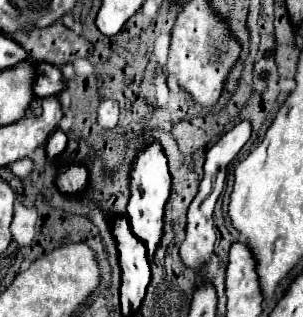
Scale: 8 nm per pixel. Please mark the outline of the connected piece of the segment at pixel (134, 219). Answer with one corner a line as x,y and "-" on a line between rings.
151,142
139,150
139,154
131,162
129,170
129,202
127,202
127,218
133,234
147,246
149,258
153,258
155,248
161,240
163,228
163,210
171,192
171,176
167,170
167,158
159,142

